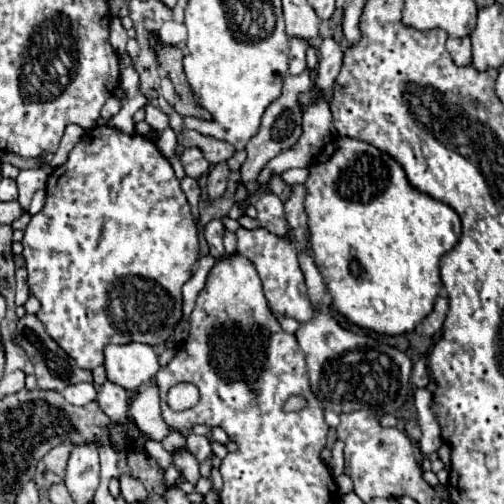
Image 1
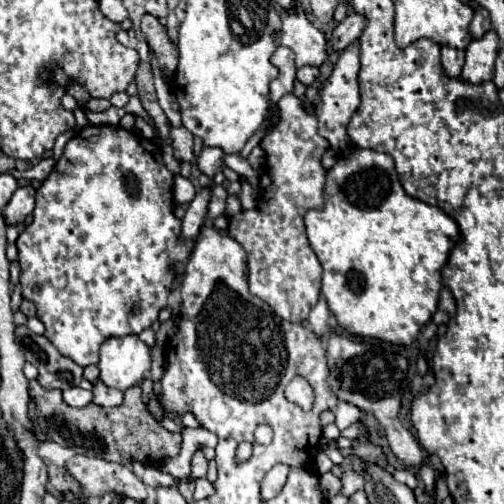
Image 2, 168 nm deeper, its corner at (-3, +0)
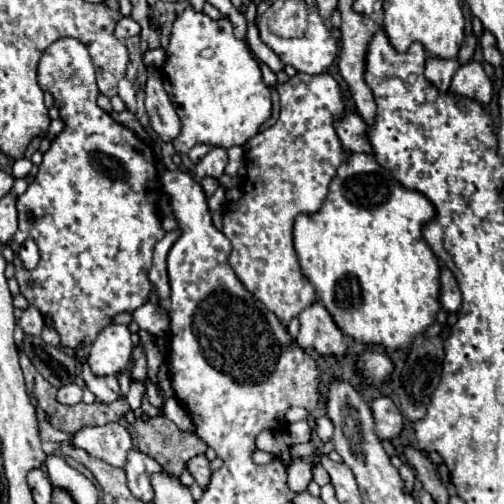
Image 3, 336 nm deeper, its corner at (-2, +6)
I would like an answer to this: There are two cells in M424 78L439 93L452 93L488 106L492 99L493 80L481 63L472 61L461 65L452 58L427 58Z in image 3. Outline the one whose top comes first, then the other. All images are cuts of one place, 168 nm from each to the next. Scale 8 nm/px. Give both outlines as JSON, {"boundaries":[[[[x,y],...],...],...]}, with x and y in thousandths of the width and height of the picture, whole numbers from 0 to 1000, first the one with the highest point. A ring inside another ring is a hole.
{"boundaries":[[[[847,115],[843,119],[841,155],[861,169],[871,185],[891,183],[895,157],[915,133],[909,119],[897,115]]],[[[937,121],[915,129],[897,151],[891,185],[948,200],[968,210],[976,196],[978,159],[964,147],[954,125]]]]}

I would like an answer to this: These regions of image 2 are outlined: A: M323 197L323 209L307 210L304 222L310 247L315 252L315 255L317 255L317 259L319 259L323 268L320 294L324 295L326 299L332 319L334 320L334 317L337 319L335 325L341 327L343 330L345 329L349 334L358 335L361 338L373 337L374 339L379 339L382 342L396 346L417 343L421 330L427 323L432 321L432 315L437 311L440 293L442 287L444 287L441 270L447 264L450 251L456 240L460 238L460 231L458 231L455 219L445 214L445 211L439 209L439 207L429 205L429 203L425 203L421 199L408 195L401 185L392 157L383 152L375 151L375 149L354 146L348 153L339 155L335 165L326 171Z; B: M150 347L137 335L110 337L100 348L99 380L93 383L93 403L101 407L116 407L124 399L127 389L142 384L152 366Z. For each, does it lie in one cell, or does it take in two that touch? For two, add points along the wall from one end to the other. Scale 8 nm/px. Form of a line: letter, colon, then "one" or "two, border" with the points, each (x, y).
A: one
B: two, border (99, 380), (108, 386), (124, 391)

